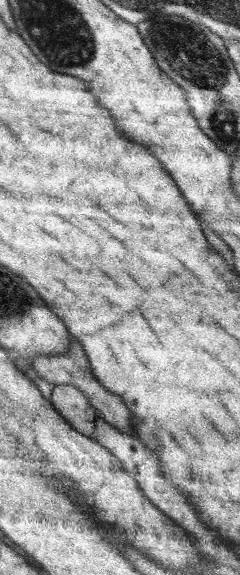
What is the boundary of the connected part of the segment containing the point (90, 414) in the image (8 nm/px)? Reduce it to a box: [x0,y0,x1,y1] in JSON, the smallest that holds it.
[50,384,98,438]

